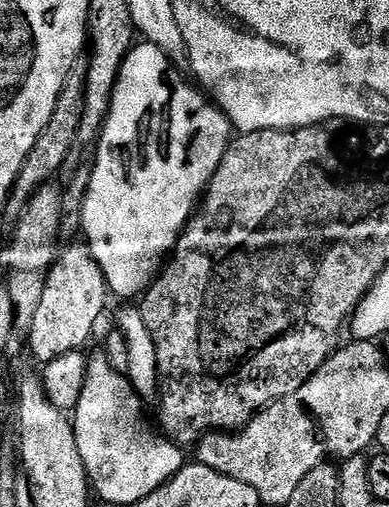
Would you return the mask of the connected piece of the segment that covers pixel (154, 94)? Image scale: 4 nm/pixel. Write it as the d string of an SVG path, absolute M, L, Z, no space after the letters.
M134 44L132 51L125 56L125 62L119 71L119 79L113 92L113 101L109 105L109 118L105 120L105 127L101 130L99 140L95 145L97 162L91 165L89 190L85 196L81 227L91 255L103 271L105 281L109 285L110 294L116 296L118 293L121 297L134 297L134 299L137 299L152 285L154 277L162 268L167 255L172 254L177 241L181 238L181 233L185 230L185 224L193 216L205 190L208 189L209 180L215 175L215 171L225 154L225 149L229 146L231 140L231 126L228 116L192 80L189 80L190 82L185 81L185 77L181 73L184 72L174 65L171 58L163 55L163 51L158 45Z

